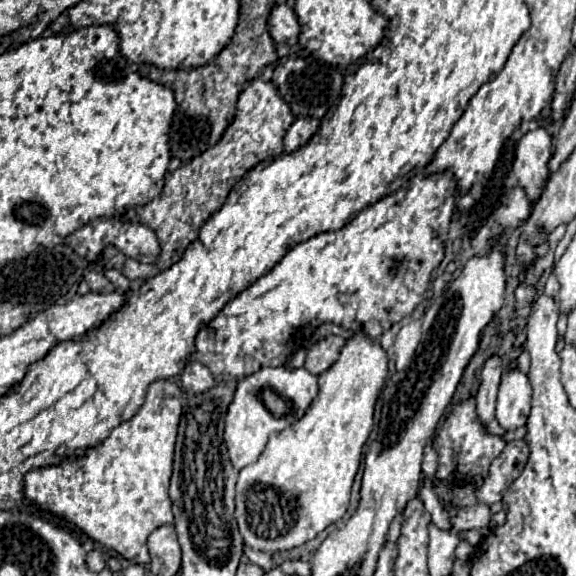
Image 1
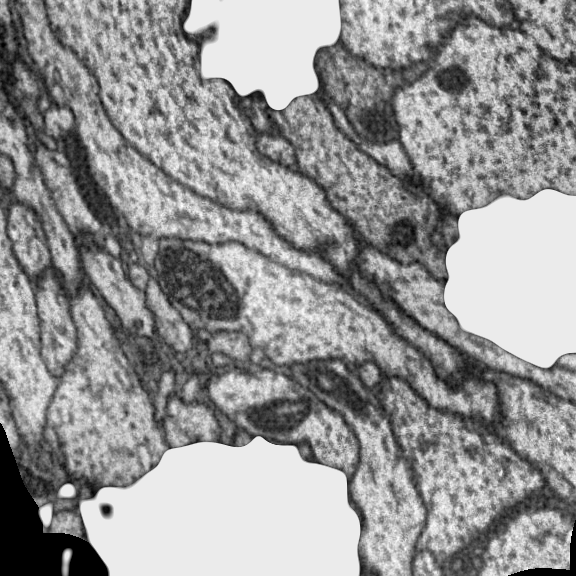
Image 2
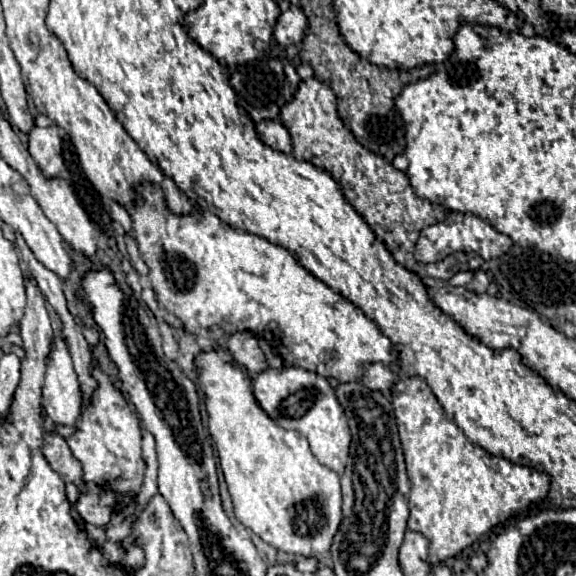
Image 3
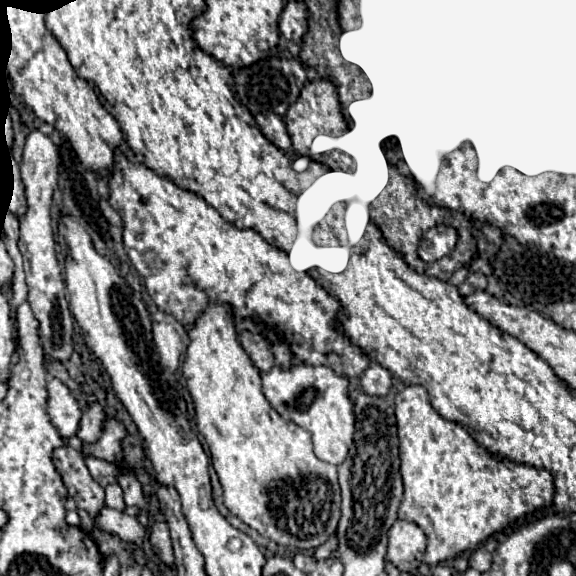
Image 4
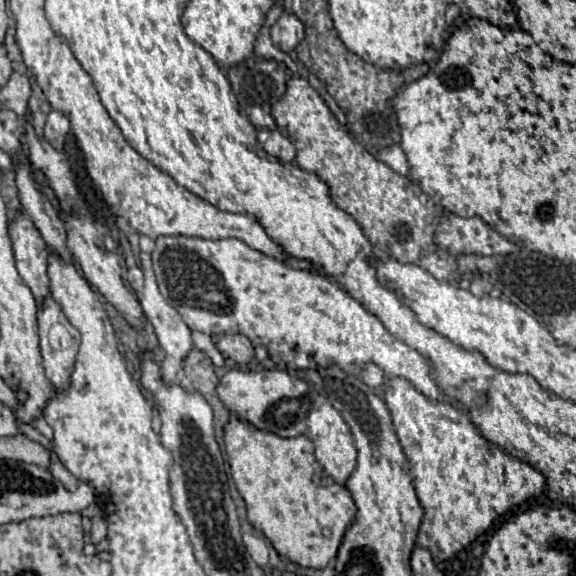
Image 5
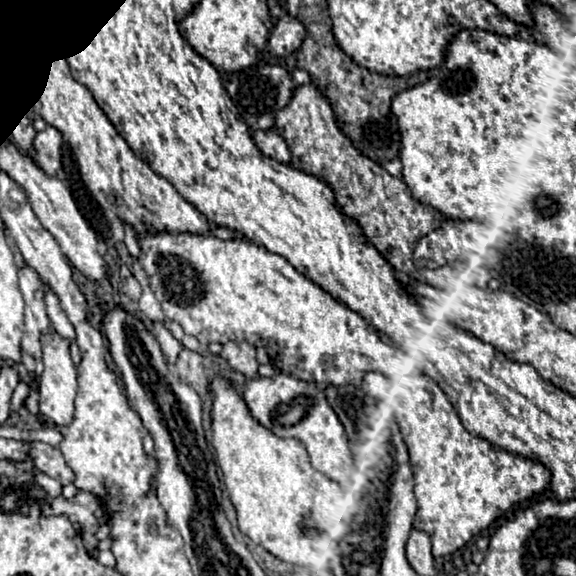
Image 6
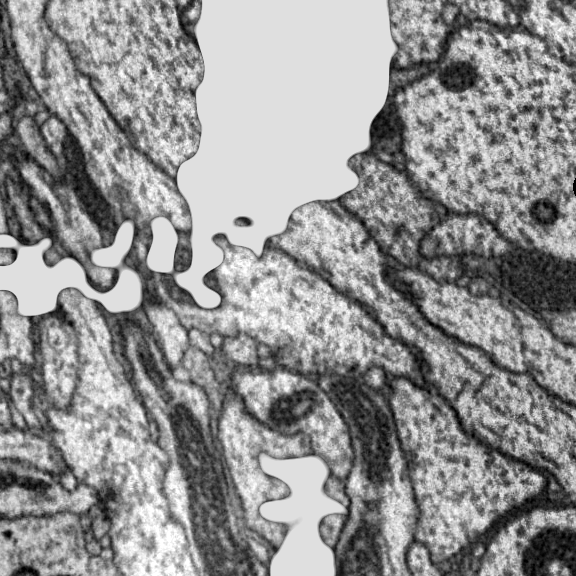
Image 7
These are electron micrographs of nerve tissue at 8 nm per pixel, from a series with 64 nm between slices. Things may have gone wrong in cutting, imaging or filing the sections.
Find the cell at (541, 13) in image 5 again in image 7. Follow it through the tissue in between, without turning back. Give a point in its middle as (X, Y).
(572, 30)

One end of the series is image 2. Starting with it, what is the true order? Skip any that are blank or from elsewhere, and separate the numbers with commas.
2, 5, 7, 6, 3, 1, 4

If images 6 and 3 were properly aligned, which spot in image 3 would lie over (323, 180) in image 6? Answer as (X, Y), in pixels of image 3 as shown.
(326, 174)

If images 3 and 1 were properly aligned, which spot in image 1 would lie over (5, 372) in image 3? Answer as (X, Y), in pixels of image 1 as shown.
(570, 372)

